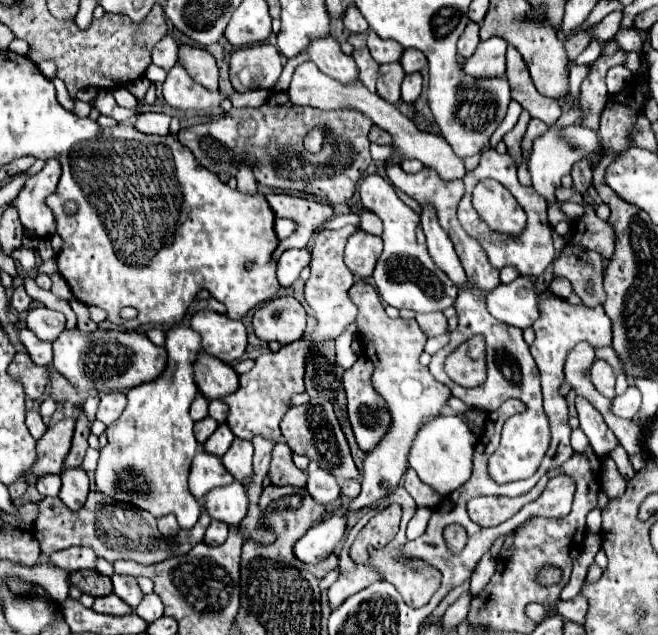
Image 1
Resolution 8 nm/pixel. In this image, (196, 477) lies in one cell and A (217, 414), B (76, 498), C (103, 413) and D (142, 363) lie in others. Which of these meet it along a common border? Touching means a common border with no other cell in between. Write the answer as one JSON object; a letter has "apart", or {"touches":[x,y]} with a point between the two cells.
{"A":"apart","B":"apart","C":"apart","D":"apart"}

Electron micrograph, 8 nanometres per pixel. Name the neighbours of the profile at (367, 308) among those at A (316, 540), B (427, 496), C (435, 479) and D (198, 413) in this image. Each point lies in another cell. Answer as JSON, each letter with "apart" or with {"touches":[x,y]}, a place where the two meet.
{"A":{"touches":[339,514]},"B":{"touches":[403,475]},"C":{"touches":[414,436]},"D":"apart"}

